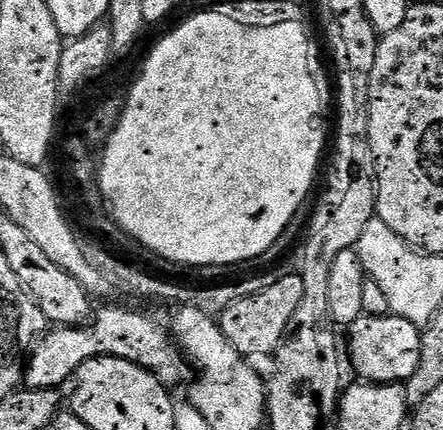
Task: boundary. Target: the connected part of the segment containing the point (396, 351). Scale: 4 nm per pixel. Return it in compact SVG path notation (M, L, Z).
M363 315L354 325L348 326L349 353L347 349L347 361L353 364L353 369L358 373L362 382L371 385L395 385L404 383L415 375L415 367L419 367L419 355L421 354L422 330L402 317L370 317Z

